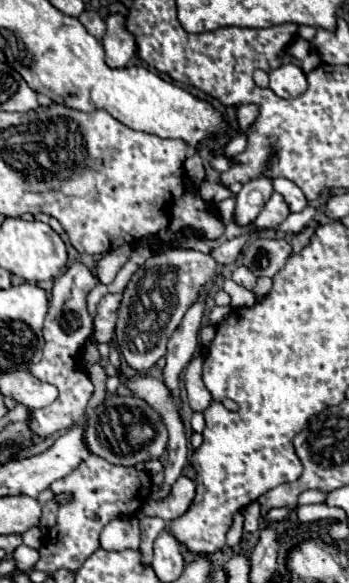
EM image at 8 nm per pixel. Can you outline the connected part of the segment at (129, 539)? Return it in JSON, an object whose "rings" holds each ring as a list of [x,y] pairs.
{"rings":[[[119,517],[105,525],[101,531],[101,547],[105,551],[137,549],[139,547],[139,525],[137,517]]]}

